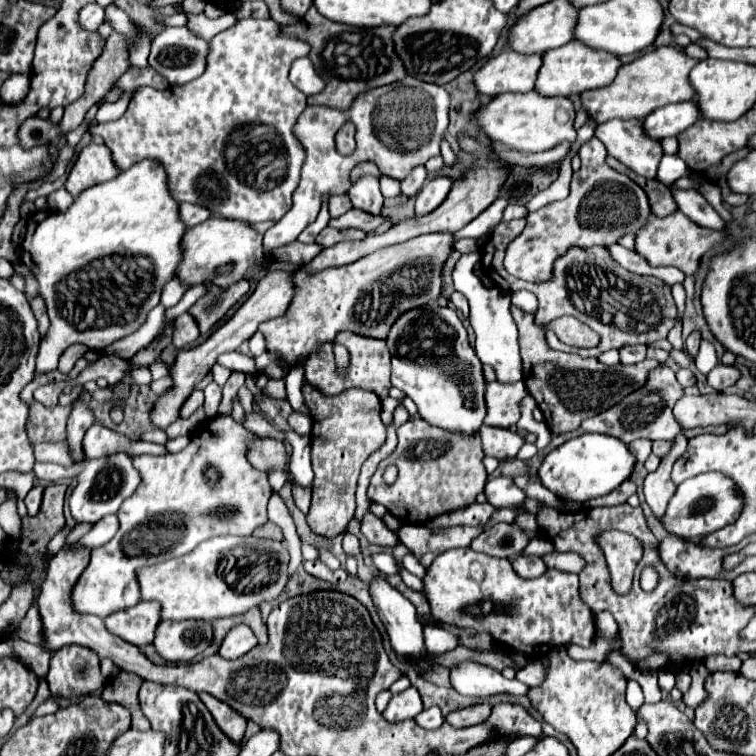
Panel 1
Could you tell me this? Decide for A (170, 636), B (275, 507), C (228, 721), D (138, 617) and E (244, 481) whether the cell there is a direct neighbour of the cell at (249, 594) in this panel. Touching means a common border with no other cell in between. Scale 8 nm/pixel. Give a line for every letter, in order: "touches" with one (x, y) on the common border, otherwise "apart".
A: touches (187, 619)
B: touches (289, 561)
C: apart
D: touches (158, 602)
E: touches (182, 555)

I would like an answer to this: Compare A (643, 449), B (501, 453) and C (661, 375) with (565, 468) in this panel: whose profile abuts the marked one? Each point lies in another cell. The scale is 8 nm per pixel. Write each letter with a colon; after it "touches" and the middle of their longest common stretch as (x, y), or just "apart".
A: touches (632, 454)
B: apart
C: touches (608, 434)

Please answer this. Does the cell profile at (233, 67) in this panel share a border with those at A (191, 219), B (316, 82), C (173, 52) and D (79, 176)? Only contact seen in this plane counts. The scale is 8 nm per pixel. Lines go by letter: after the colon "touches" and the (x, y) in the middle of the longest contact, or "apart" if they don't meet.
A: touches (200, 204)
B: touches (290, 79)
C: touches (201, 74)
D: touches (112, 156)

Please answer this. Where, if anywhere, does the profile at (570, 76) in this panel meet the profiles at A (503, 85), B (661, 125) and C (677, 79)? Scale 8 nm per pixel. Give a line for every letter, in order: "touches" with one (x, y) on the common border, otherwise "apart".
A: touches (538, 71)
B: apart
C: touches (605, 84)

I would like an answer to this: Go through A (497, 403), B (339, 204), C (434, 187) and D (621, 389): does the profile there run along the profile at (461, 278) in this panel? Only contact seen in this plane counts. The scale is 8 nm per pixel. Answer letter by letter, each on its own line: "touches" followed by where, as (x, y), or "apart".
A: touches (508, 382)
B: apart
C: apart
D: touches (521, 363)

